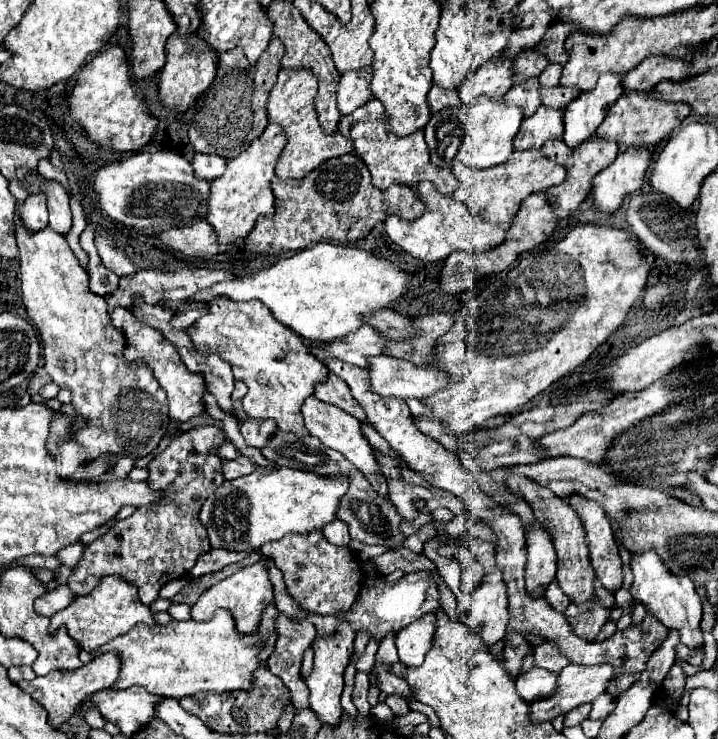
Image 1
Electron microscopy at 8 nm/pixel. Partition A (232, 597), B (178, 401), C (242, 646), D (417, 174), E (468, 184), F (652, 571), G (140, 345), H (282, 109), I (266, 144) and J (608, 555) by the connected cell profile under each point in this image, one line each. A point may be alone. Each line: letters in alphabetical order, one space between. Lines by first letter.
A
B G
C
D
E
F
H
I
J

